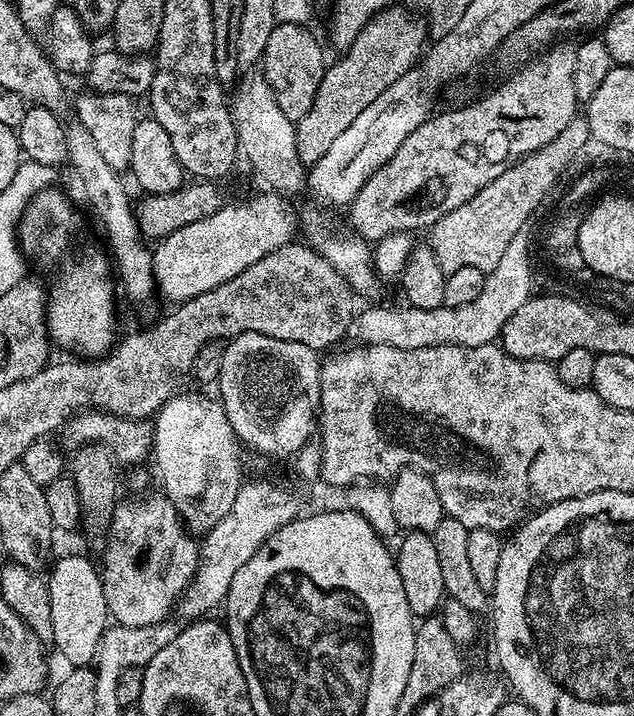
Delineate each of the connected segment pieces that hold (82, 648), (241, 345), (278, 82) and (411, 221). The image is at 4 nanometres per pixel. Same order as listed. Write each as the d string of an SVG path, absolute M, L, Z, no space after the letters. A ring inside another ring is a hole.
M64 556L47 575L50 590L52 639L69 667L89 667L96 658L101 636L108 627L108 603L99 569L82 556Z
M256 331L238 335L225 345L216 390L227 418L232 422L233 432L245 447L252 446L262 454L284 458L297 455L307 445L311 434L313 437L320 407L322 362L318 356L315 349L301 343L270 338Z
M277 22L270 39L266 41L266 50L262 61L262 75L272 87L274 98L282 114L293 122L301 120L314 106L314 94L318 94L318 82L322 82L326 59L311 27L302 24L282 24Z
M561 38L539 56L521 63L509 80L504 80L493 92L477 98L473 104L464 104L453 112L440 112L428 117L406 142L398 146L394 158L382 170L370 174L366 186L347 205L351 231L367 242L381 240L389 232L407 232L412 228L431 229L450 210L470 202L478 190L485 188L498 174L506 174L512 164L523 156L546 146L570 124L578 114L578 101L574 90L574 66L578 66L577 45L571 39Z

